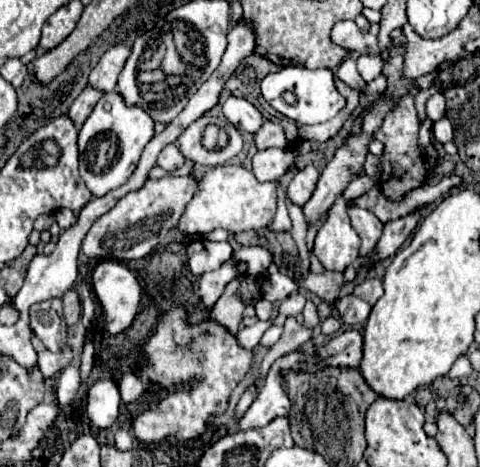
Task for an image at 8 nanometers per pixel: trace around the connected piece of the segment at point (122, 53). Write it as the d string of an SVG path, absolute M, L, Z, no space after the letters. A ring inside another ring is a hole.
M113 45L101 59L99 63L91 69L89 73L89 85L97 91L103 91L103 93L109 93L109 91L115 91L117 87L117 79L119 79L119 73L129 57L131 49L127 49L125 45Z

